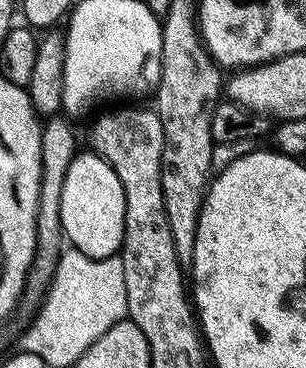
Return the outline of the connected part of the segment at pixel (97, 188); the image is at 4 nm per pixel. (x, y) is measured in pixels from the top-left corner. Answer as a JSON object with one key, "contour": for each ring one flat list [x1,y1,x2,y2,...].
{"contour":[[93,152,75,154,68,168,68,176,64,176,64,192,60,196,60,220,65,241,82,252,84,256,106,258,117,255,122,249,125,211,126,201,124,188,120,184,120,176,112,172,112,168,99,154]]}

